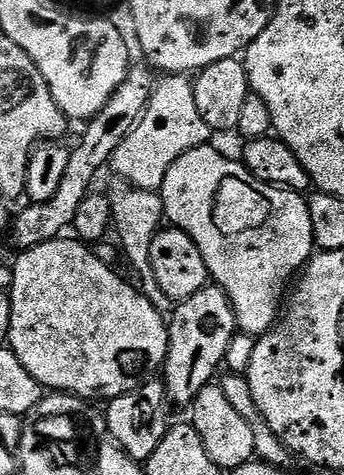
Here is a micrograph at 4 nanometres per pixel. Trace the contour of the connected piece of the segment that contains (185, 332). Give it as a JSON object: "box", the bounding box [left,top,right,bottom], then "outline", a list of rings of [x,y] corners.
{"box":[161,286,236,409],"outline":[[[217,286],[202,287],[172,310],[167,329],[167,361],[161,368],[161,379],[167,388],[168,400],[174,406],[176,403],[183,409],[190,408],[197,393],[212,386],[214,379],[211,378],[220,374],[227,358],[229,341],[233,341],[236,333],[233,305]]]}

